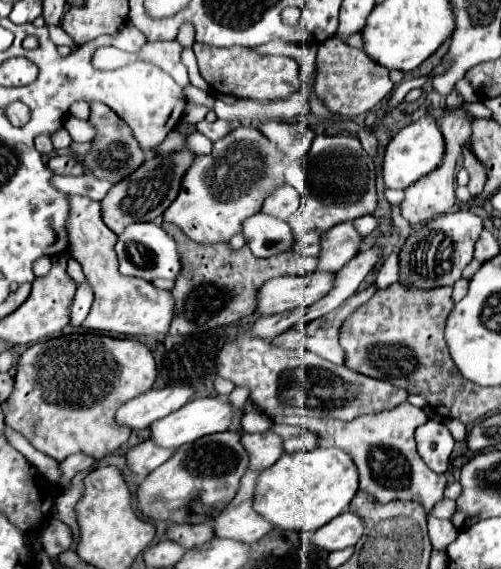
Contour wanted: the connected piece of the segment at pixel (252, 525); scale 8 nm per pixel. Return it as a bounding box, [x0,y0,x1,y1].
[215,470,273,544]

